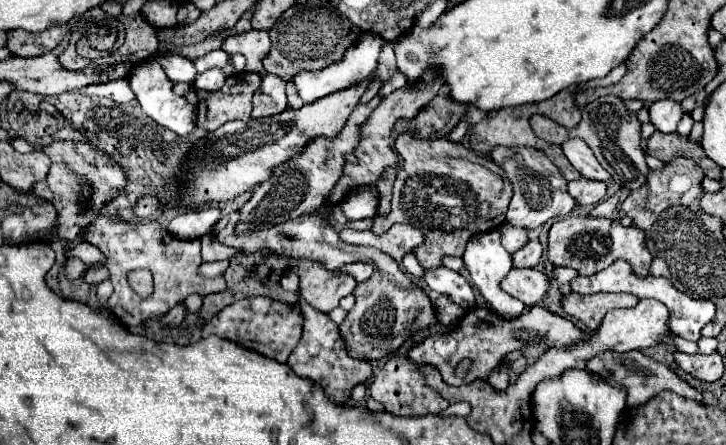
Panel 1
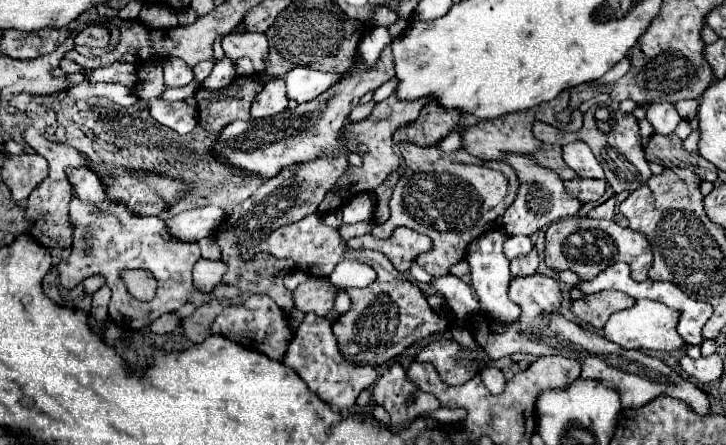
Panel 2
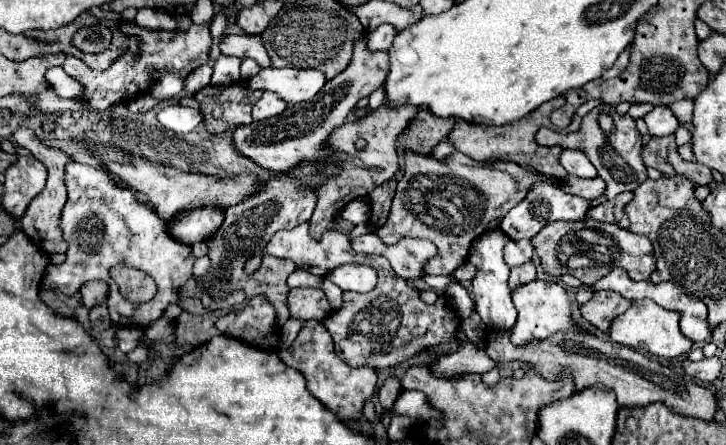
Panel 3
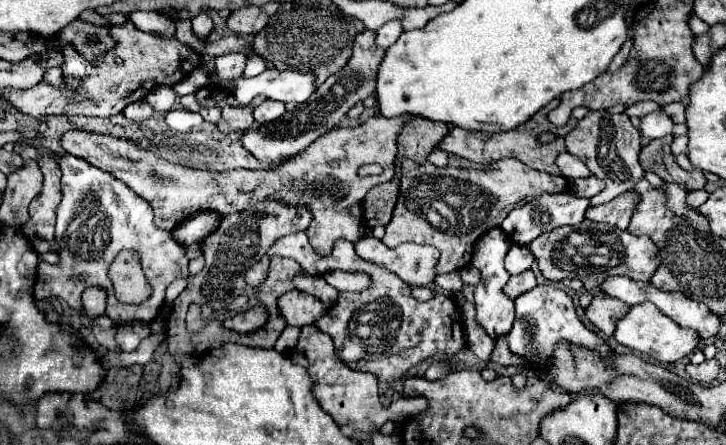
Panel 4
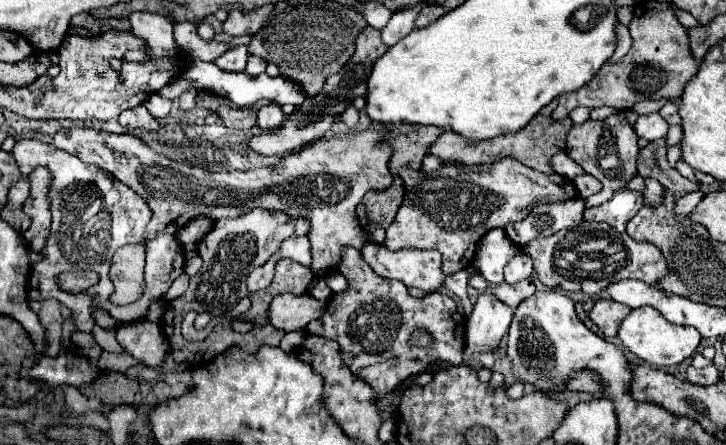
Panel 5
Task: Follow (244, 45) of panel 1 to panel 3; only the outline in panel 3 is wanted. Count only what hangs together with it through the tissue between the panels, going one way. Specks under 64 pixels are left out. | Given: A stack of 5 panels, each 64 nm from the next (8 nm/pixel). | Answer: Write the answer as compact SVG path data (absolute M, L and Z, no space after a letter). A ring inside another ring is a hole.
M240 34L240 36L224 36L222 42L218 44L220 52L224 56L238 56L238 58L252 58L256 60L262 68L270 66L268 54L264 52L264 44L260 44L258 36L248 36L248 34Z

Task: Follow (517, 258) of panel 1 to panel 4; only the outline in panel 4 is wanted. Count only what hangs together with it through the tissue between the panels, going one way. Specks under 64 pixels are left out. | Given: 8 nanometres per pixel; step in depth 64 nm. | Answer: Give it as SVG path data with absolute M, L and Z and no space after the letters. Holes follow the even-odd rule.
M528 270L524 274L518 274L518 276L512 276L508 280L508 284L504 286L504 292L508 294L510 300L516 300L520 294L532 290L536 286L536 278L534 278L534 272Z

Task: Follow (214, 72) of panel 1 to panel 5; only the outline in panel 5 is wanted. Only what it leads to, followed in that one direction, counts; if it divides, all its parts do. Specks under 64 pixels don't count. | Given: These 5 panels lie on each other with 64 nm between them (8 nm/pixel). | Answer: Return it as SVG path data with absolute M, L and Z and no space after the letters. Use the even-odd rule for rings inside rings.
M238 44L228 48L220 58L216 58L216 66L226 72L244 72L248 60L248 46Z

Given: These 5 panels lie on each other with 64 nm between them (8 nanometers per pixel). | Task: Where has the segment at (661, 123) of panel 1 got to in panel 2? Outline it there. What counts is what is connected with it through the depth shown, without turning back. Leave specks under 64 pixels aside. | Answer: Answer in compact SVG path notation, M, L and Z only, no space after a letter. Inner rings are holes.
M656 102L656 104L648 106L646 120L652 124L656 134L672 134L680 122L680 116L678 116L674 104Z

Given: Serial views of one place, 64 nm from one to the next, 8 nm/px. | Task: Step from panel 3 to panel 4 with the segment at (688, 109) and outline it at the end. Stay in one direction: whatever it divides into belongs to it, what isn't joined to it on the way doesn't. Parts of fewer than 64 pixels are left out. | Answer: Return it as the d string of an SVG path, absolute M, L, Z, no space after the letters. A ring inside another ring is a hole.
M682 102L668 104L668 106L664 106L662 110L670 116L670 120L672 120L674 124L684 124L684 122L686 122L686 120L684 120L684 104L682 104Z

